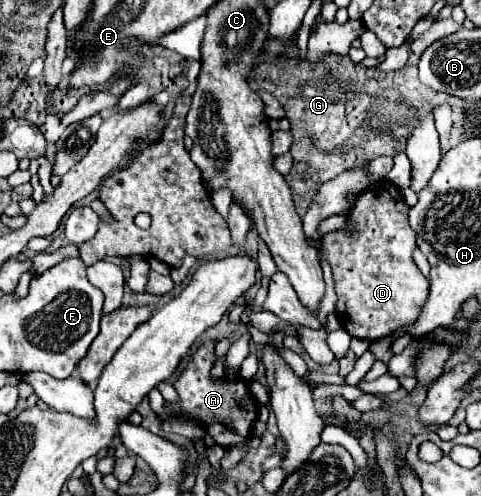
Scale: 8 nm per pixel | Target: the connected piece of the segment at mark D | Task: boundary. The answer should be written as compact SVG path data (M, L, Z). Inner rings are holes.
M377 181L367 191L363 191L349 215L349 223L355 229L355 235L349 237L343 231L333 231L323 235L323 257L329 261L335 277L335 291L337 291L337 309L335 315L343 329L357 339L377 341L391 335L395 329L413 323L419 315L419 307L425 303L429 295L429 281L417 269L411 251L417 247L415 233L407 223L409 207L401 199L397 187L389 181Z

